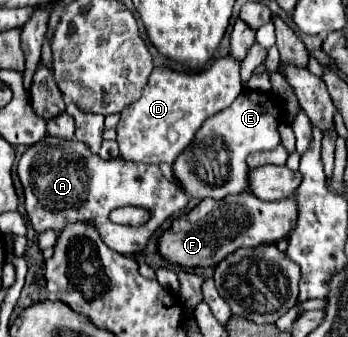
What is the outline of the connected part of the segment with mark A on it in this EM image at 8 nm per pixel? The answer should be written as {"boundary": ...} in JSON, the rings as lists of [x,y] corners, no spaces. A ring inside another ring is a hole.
{"boundary":[[[46,136],[40,144],[30,146],[18,164],[18,176],[24,186],[26,212],[30,216],[30,224],[36,232],[44,232],[48,228],[62,232],[68,222],[88,222],[94,220],[102,240],[120,254],[134,254],[144,248],[146,240],[152,232],[172,216],[178,216],[186,210],[188,196],[170,184],[160,168],[140,168],[140,164],[132,164],[128,160],[102,160],[100,156],[92,156],[84,144],[78,140],[56,140]],[[122,206],[138,206],[150,210],[148,222],[140,226],[124,226],[108,220],[108,214]]]}

